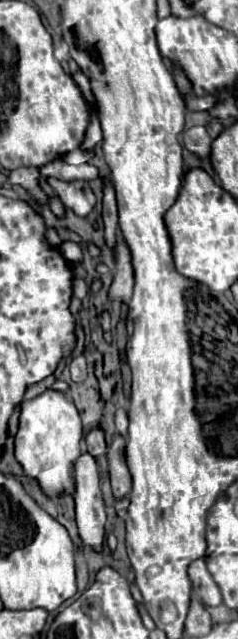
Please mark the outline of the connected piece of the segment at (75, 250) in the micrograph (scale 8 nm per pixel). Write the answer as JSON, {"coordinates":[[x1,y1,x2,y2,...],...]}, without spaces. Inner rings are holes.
{"coordinates":[[73,241,62,243,60,249,64,258,70,263,78,263,83,257,82,246]]}

